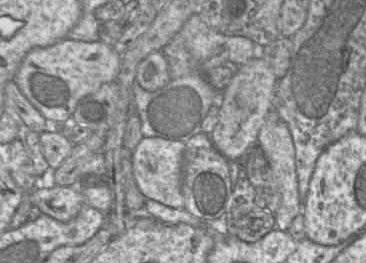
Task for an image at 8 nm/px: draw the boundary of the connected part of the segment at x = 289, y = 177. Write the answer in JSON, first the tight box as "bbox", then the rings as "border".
{"bbox":[257,111,300,231],"border":[[[271,111],[258,134],[257,145],[265,154],[278,182],[281,192],[281,204],[274,213],[276,228],[287,231],[292,221],[300,214],[299,188],[295,162],[295,147],[288,125],[277,111]]]}

